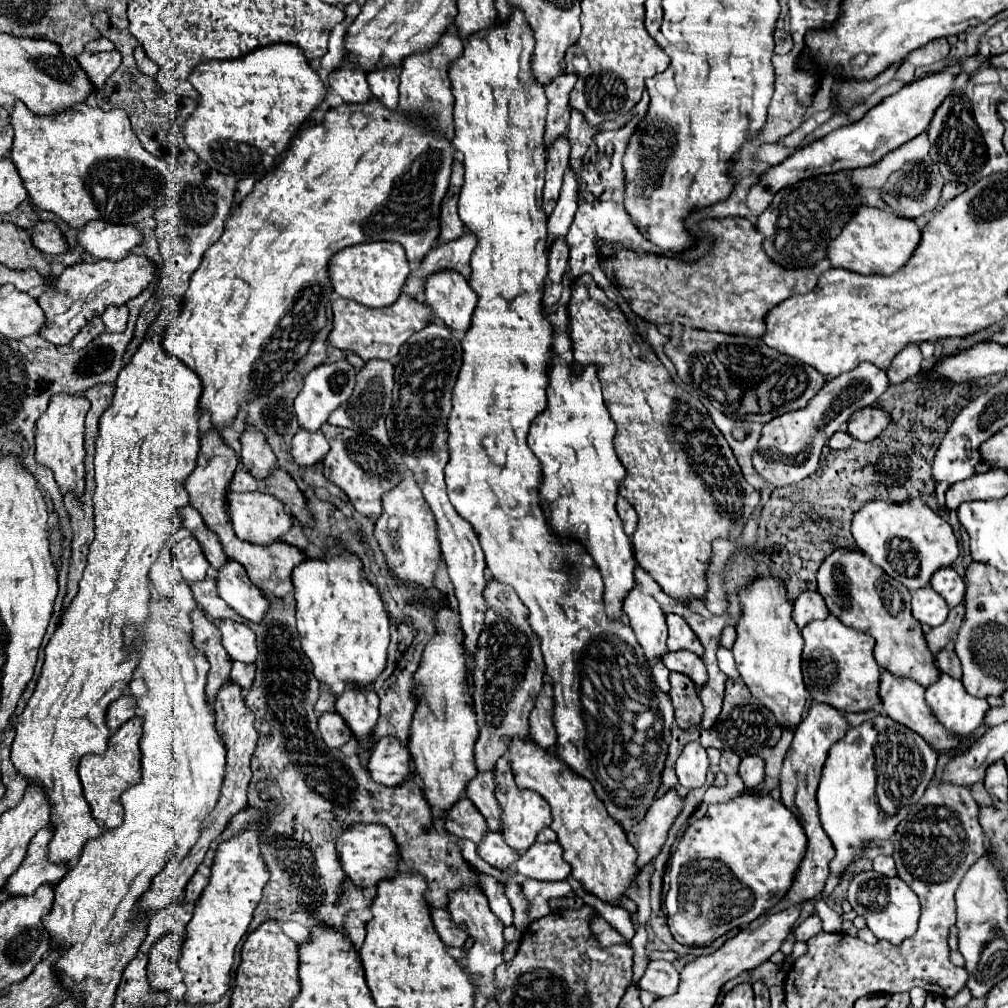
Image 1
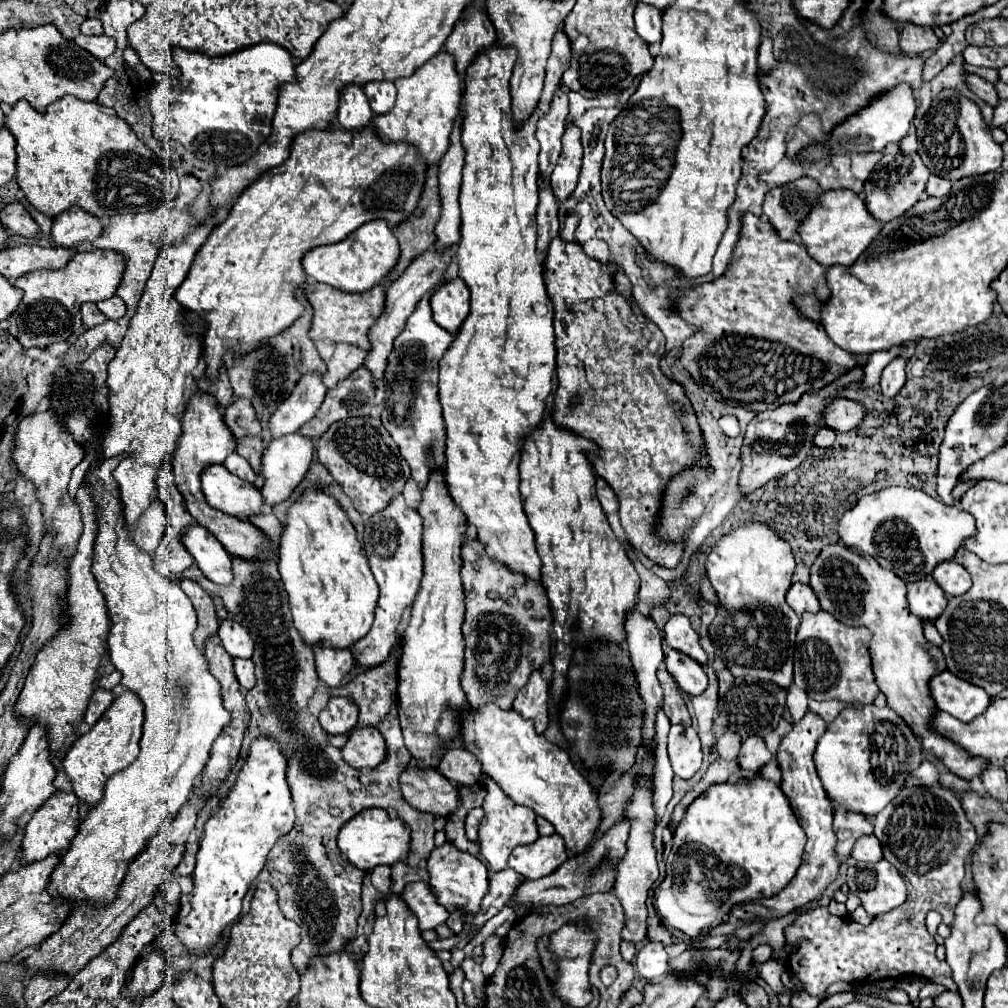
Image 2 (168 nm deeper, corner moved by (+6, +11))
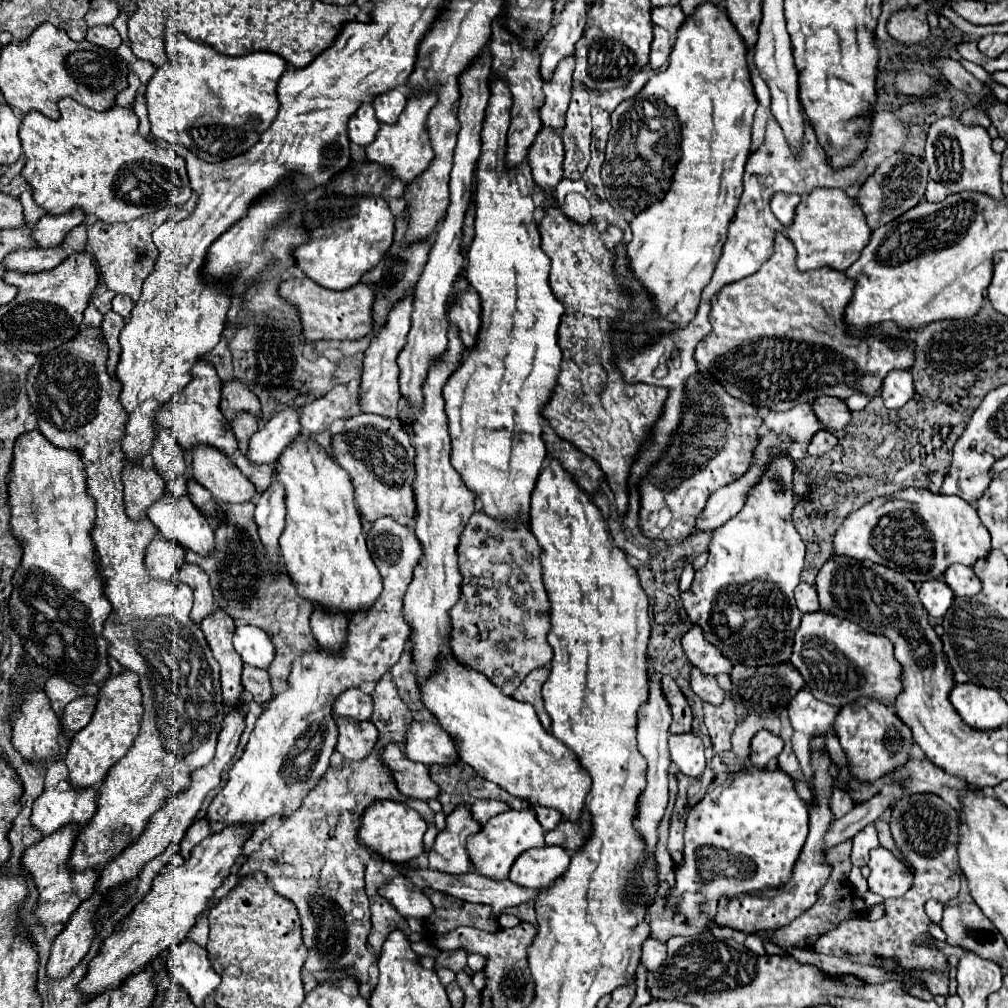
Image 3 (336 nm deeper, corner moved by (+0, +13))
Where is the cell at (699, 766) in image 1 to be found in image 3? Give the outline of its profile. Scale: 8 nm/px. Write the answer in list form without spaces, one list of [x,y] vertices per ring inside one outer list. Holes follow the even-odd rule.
[[[674,734],[670,736],[670,756],[684,776],[700,778],[706,768],[704,744],[696,734]]]

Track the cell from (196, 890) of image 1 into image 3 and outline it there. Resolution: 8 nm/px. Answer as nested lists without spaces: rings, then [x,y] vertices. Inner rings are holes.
[[[196,820],[194,826],[190,826],[190,830],[186,830],[186,838],[182,838],[180,846],[182,846],[182,858],[190,856],[190,850],[200,844],[200,840],[204,840],[208,834],[212,834],[208,820]]]

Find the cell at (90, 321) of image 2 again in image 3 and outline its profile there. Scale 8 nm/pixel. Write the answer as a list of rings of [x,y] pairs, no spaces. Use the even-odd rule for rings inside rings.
[[[98,290],[94,296],[92,296],[92,302],[94,302],[94,306],[102,312],[102,314],[106,314],[108,310],[112,310],[112,298],[116,296],[116,292],[112,292],[112,290]]]

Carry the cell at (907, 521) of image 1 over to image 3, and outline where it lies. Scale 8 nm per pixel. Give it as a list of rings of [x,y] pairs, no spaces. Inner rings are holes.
[[[904,488],[892,496],[872,500],[870,504],[854,510],[842,522],[842,526],[836,530],[834,536],[834,556],[848,556],[854,560],[870,560],[874,564],[882,564],[886,568],[904,574],[914,584],[942,578],[948,566],[952,564],[974,566],[978,558],[988,558],[990,550],[992,550],[990,532],[980,522],[974,506],[970,506],[958,496],[932,494],[930,490],[922,490],[922,488]]]

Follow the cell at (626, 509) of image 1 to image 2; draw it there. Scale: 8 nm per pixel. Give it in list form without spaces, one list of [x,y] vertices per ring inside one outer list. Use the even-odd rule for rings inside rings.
[[[598,478],[598,482],[596,482],[596,490],[598,490],[598,500],[600,500],[604,512],[606,512],[606,514],[614,514],[614,512],[618,512],[618,506],[620,506],[620,504],[618,504],[616,494],[614,494],[612,488],[608,486],[608,482],[602,480],[602,478]]]

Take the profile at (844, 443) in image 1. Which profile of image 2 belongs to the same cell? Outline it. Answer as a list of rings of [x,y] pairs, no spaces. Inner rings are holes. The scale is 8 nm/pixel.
[[[826,426],[820,428],[818,434],[814,436],[814,444],[820,446],[820,448],[828,448],[828,446],[832,446],[834,440],[836,440],[836,432],[830,430],[830,428],[826,428]]]

